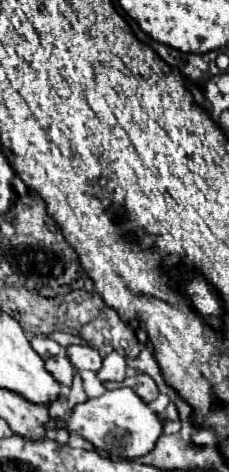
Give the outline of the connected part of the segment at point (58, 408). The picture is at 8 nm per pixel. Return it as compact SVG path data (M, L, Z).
M63 396L53 402L49 407L49 415L51 418L65 418L69 414L67 403L63 400Z

